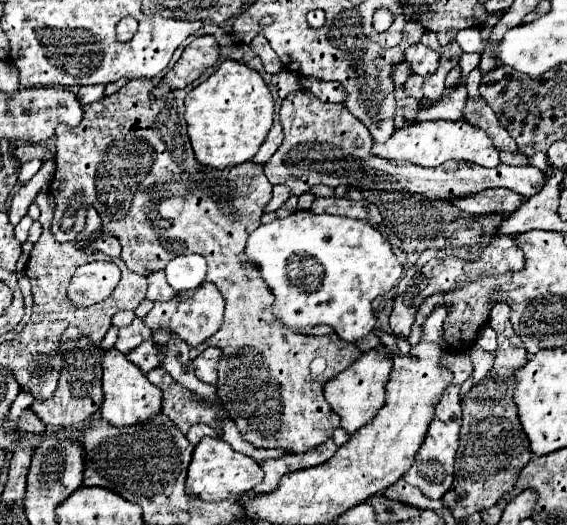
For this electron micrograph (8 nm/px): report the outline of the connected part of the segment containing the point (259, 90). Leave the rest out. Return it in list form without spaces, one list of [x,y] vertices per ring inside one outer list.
[[[226,60],[186,96],[184,120],[196,160],[214,168],[232,168],[252,160],[262,146],[274,116],[272,94],[262,76],[242,62]]]

